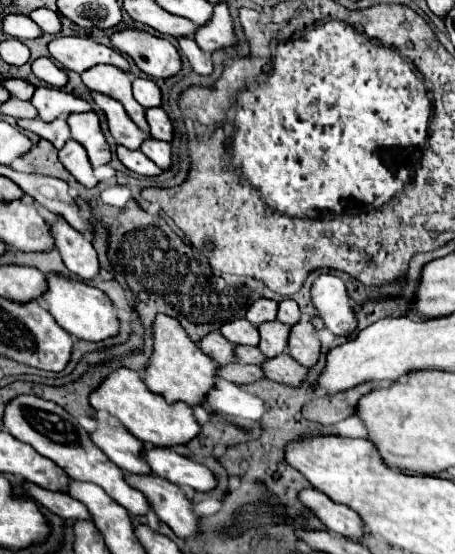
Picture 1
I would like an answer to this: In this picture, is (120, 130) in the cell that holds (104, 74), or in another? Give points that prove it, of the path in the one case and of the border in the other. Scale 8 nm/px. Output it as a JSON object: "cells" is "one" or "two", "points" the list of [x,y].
{"cells":"two","points":[[90,91],[100,92],[118,100],[123,105],[123,108],[125,108],[129,118],[143,132],[150,133]]}

